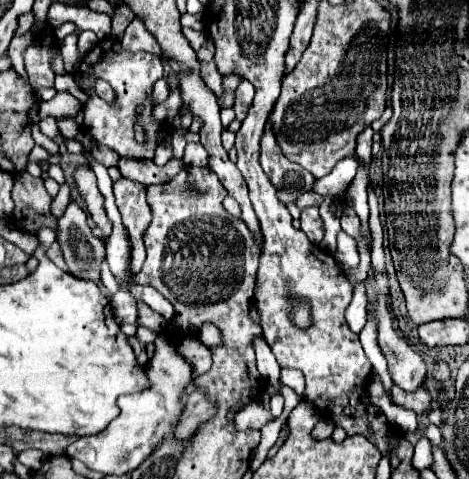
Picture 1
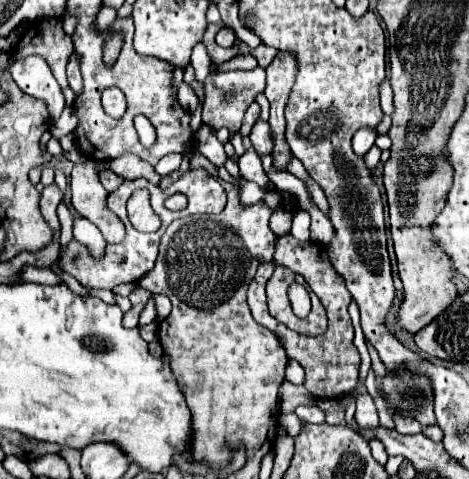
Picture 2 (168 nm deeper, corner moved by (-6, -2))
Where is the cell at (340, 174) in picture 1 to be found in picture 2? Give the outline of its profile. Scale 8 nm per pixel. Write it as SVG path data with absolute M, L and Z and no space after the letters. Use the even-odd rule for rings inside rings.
M360 128L354 138L352 138L352 146L354 146L354 152L358 156L364 156L372 146L374 146L374 140L376 140L376 130L370 130L370 128Z

